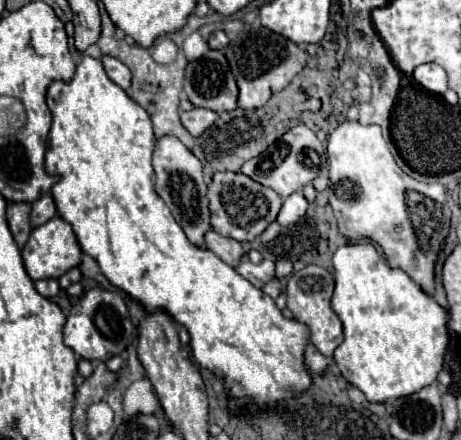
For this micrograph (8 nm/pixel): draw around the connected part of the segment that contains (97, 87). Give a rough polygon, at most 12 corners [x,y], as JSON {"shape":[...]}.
{"shape":[[83,54],[45,168],[83,252],[189,330],[229,408],[297,396],[309,328],[187,240],[149,114]]}

